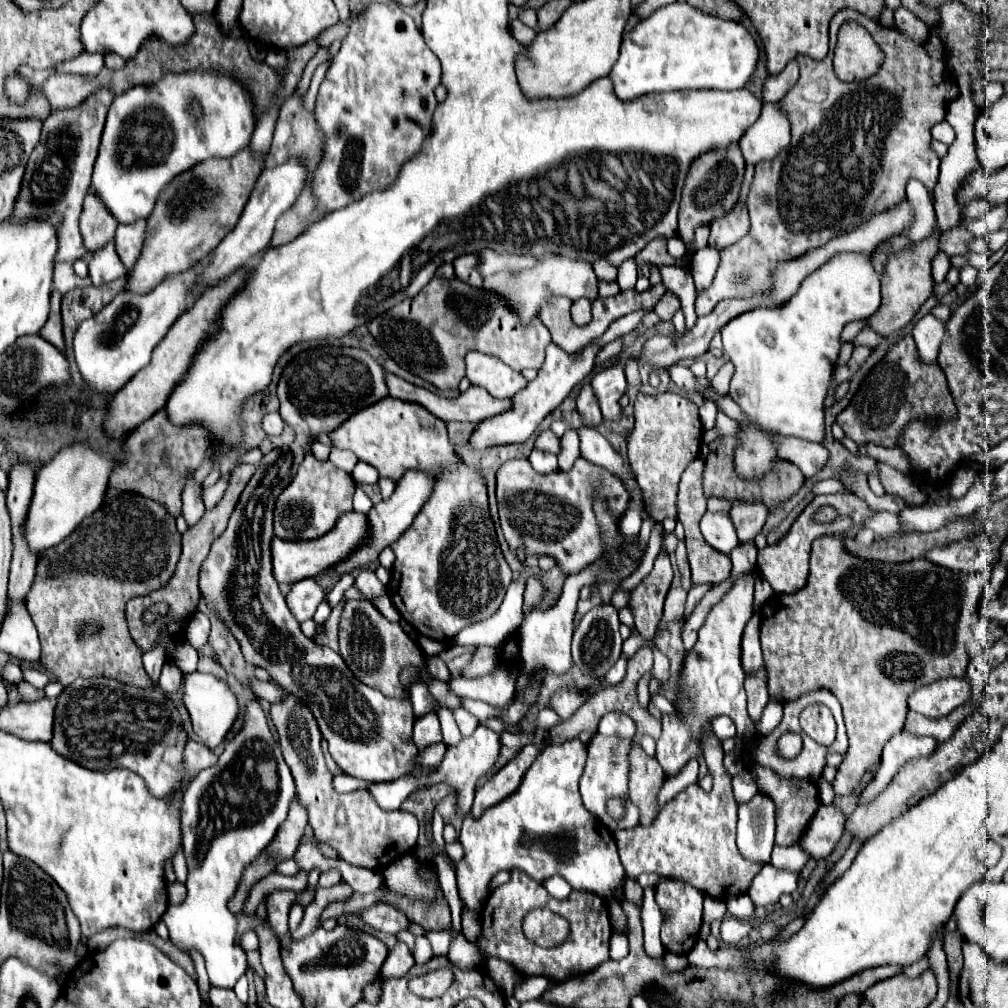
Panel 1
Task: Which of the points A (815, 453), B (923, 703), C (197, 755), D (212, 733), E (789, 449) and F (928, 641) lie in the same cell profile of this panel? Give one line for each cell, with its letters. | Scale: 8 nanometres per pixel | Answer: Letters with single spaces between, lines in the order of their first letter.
A E
B
C
D
F

